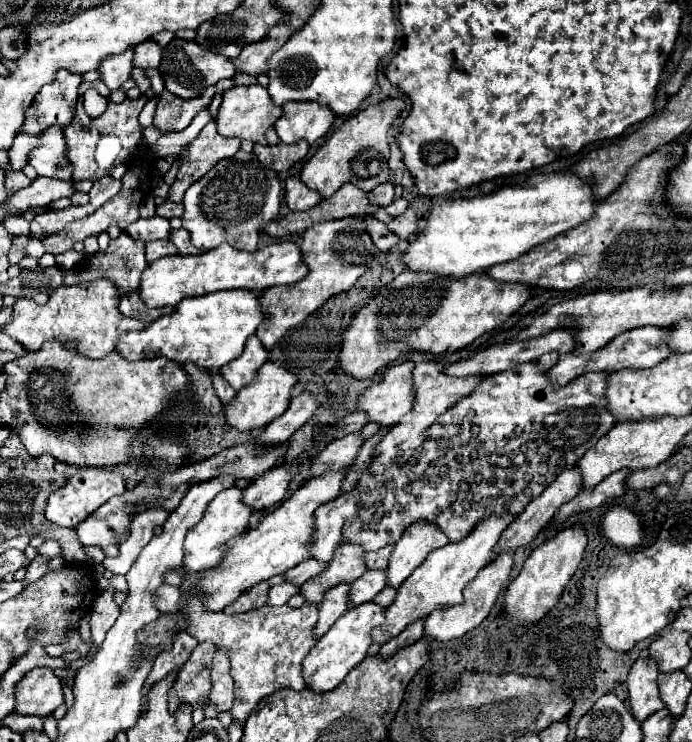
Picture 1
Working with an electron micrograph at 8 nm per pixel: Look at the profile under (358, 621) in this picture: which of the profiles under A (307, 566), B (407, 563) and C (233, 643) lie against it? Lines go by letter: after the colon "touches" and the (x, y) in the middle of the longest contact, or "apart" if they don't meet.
A: apart
B: apart
C: touches (304, 660)

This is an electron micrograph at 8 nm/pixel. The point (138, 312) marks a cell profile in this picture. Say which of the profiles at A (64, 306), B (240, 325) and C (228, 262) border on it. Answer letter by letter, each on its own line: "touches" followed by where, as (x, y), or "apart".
A: touches (127, 315)
B: touches (159, 317)
C: touches (152, 307)

